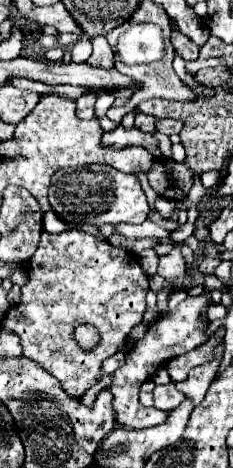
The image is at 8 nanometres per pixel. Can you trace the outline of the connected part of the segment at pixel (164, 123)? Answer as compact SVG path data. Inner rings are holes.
M162 118L156 122L156 130L170 136L172 132L180 132L182 130L182 122L180 120L172 120L172 118Z

